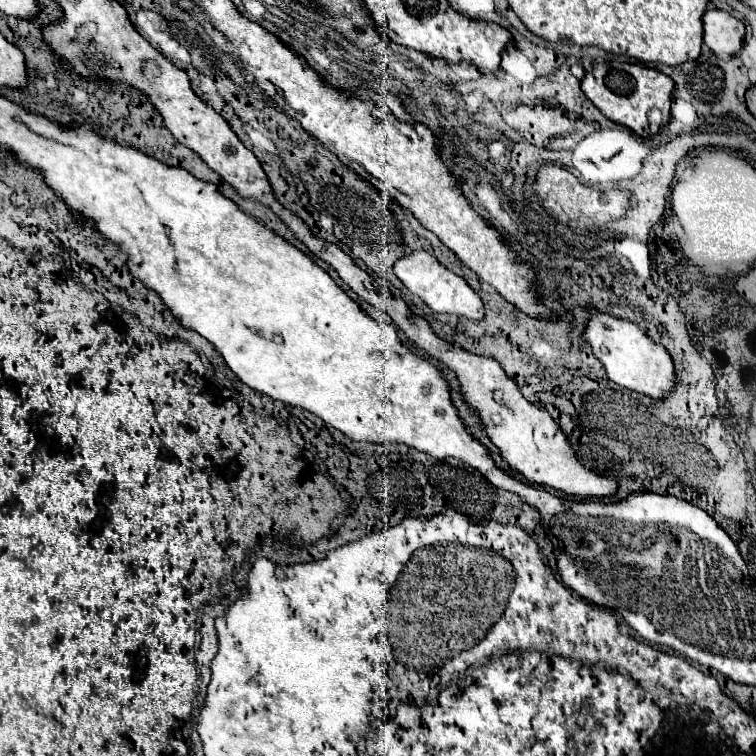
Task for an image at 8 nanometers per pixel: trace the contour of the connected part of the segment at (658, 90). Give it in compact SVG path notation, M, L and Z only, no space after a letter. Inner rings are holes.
M619 58L595 60L593 72L585 74L585 78L581 80L581 88L587 94L587 98L601 110L603 116L607 116L609 120L613 120L613 122L617 122L629 130L633 130L641 138L655 136L661 128L665 128L669 124L675 82L655 68L647 68L643 64L621 62ZM653 110L659 112L661 116L655 118L653 126L651 126L649 114Z

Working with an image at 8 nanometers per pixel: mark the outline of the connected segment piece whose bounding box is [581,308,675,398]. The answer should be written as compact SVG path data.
M589 308L589 318L581 340L591 346L593 356L603 364L609 380L621 384L623 388L647 394L651 398L663 398L673 388L673 362L667 350L661 344L655 344L637 324L613 318L609 314L599 312L597 308Z

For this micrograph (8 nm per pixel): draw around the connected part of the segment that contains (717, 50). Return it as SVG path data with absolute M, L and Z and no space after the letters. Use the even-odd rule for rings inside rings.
M709 8L703 14L703 30L705 30L705 44L717 56L735 56L741 50L745 24L733 18L729 12Z

